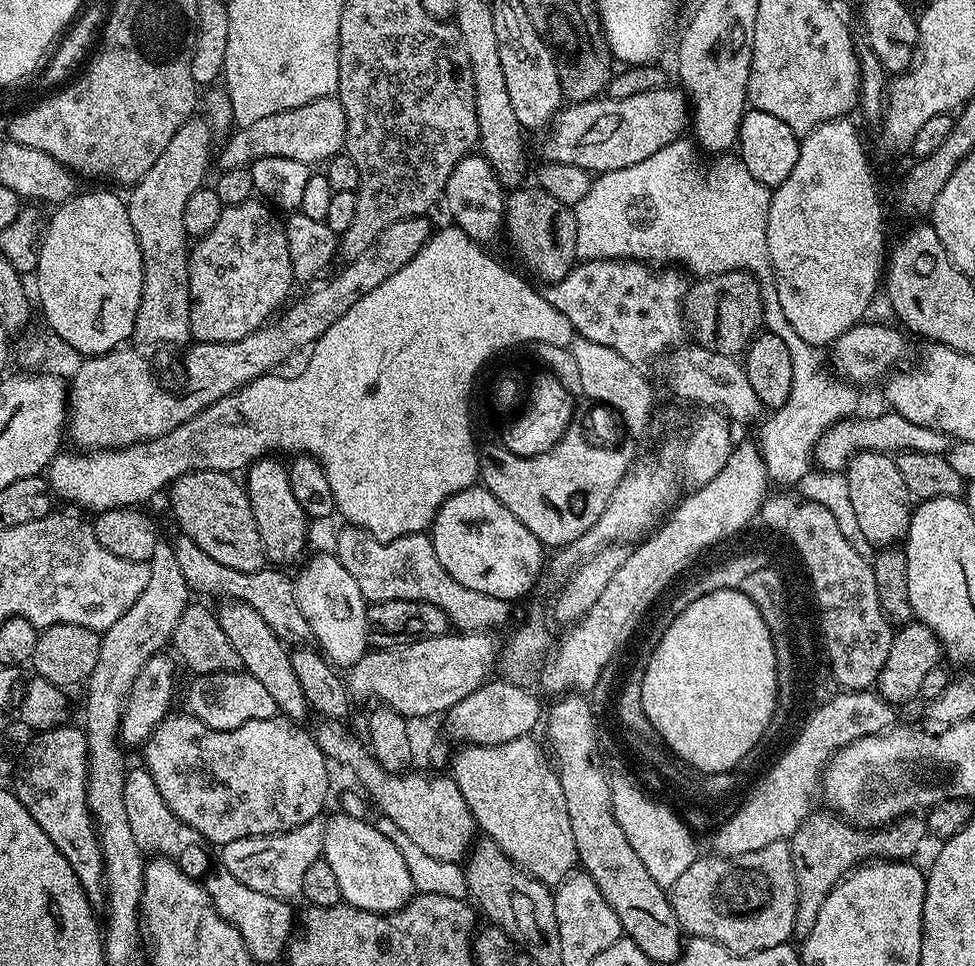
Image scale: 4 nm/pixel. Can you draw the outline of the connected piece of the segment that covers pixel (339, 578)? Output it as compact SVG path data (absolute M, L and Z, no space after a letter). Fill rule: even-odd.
M335 553L316 555L295 577L295 596L303 617L310 623L313 639L323 655L338 668L349 668L369 649L368 602L358 582Z

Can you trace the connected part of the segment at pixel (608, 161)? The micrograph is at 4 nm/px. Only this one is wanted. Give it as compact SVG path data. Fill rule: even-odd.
M665 86L663 88L646 90L645 93L634 94L632 97L618 98L617 100L597 98L594 100L584 100L581 104L569 103L567 106L561 107L554 123L551 125L550 131L547 133L549 136L548 141L544 144L543 159L557 164L569 164L570 166L586 168L593 174L599 174L601 172L609 172L610 170L622 170L626 166L634 166L634 162L643 162L645 158L650 158L650 154L658 154L658 150L662 150L662 146L670 146L670 142L681 139L690 128L689 97L679 87L676 88Z

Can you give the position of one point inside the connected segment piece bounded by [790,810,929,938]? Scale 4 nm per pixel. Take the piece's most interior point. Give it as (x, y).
(825, 848)

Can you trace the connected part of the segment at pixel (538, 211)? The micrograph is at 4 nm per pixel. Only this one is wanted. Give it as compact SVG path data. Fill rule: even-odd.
M521 186L511 189L507 193L506 203L504 206L504 226L506 229L506 240L512 243L514 251L520 255L520 260L537 276L538 279L544 280L545 285L558 282L570 274L570 270L575 268L578 263L576 251L578 250L578 226L576 225L575 211L569 205L558 202L554 194L546 194L538 186Z

